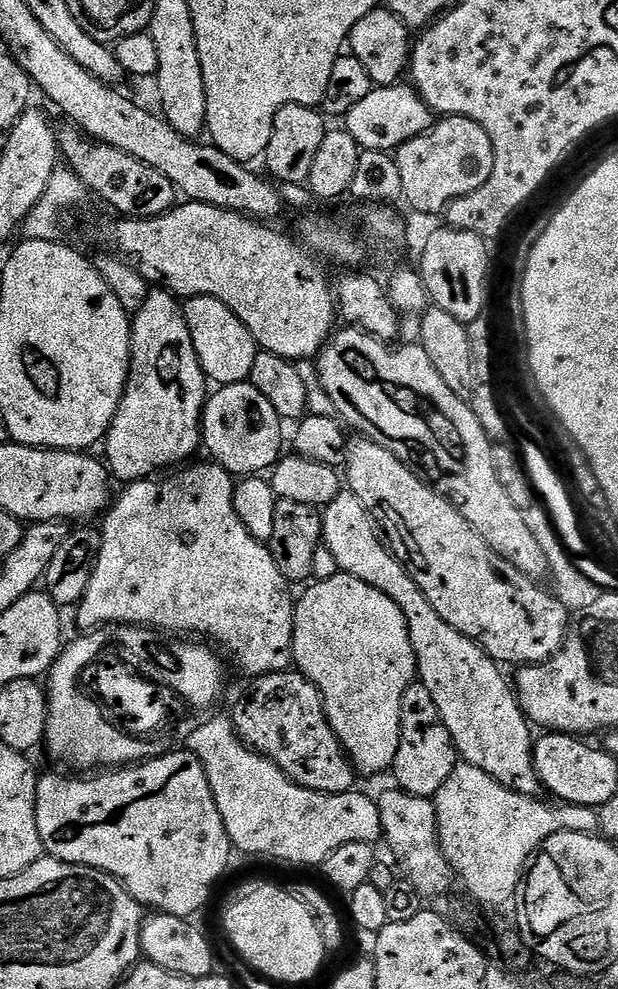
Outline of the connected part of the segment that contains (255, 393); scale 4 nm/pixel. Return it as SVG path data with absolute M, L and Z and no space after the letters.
M248 380L242 383L225 385L217 392L219 392L217 396L216 393L211 395L205 403L201 420L201 443L203 449L211 455L209 457L215 463L222 465L227 472L236 478L258 476L275 467L283 455L282 444L283 442L285 444L286 436L284 440L282 430L284 422L280 419L280 415L274 406Z

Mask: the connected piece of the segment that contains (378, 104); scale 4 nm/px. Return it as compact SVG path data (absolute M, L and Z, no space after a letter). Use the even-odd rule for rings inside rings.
M397 82L373 87L372 92L348 112L346 123L346 130L363 151L395 153L397 148L432 127L434 113L411 83Z

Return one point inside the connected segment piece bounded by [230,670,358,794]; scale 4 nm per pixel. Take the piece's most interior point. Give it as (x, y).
(283, 717)

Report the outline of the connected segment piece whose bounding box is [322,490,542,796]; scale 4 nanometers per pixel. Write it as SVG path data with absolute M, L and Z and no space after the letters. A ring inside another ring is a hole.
M342 490L338 498L334 498L334 502L330 502L327 508L323 509L322 515L324 518L322 544L330 550L330 554L334 554L334 562L338 562L341 572L348 572L354 578L362 578L362 582L374 586L374 590L382 590L382 594L386 594L386 598L390 598L390 602L394 602L398 610L402 610L410 630L410 642L414 646L419 683L424 684L426 690L430 690L430 695L434 697L434 706L438 706L438 714L446 730L450 730L450 738L454 742L459 759L490 774L490 778L506 786L509 793L516 795L517 792L520 796L541 795L542 785L532 757L533 729L530 727L528 717L520 709L517 693L509 677L508 680L504 677L505 669L491 656L487 656L477 641L454 630L454 626L444 621L442 614L438 614L434 606L430 606L426 594L420 592L418 582L414 582L407 568L392 555L389 545L377 531L378 525L372 519L372 514L366 510L366 506L362 506L362 502L358 502L355 494Z

